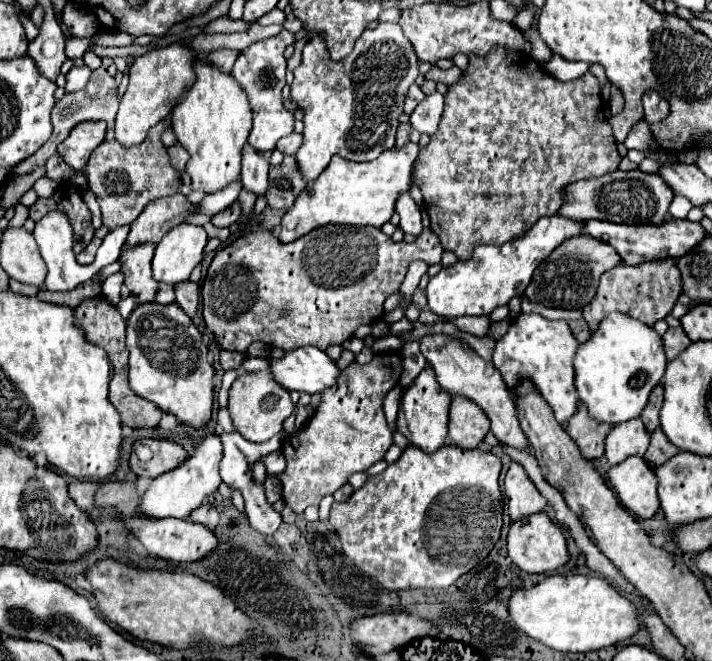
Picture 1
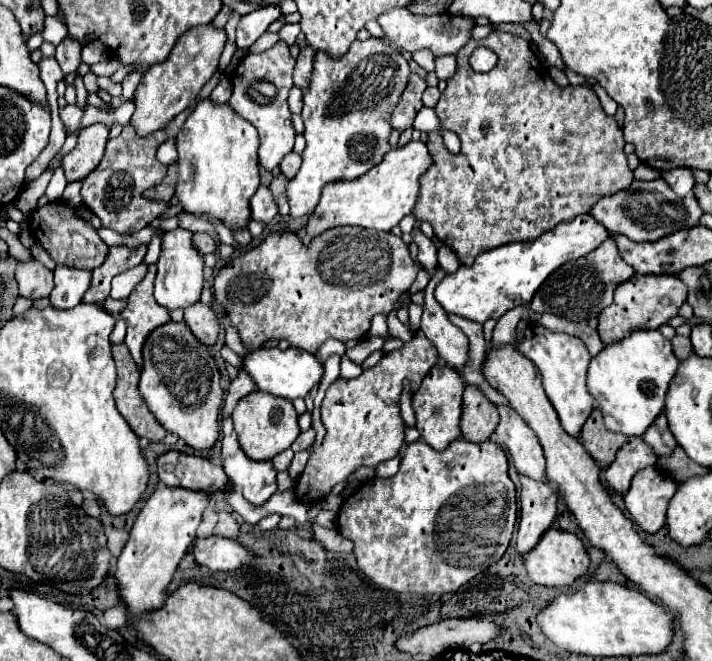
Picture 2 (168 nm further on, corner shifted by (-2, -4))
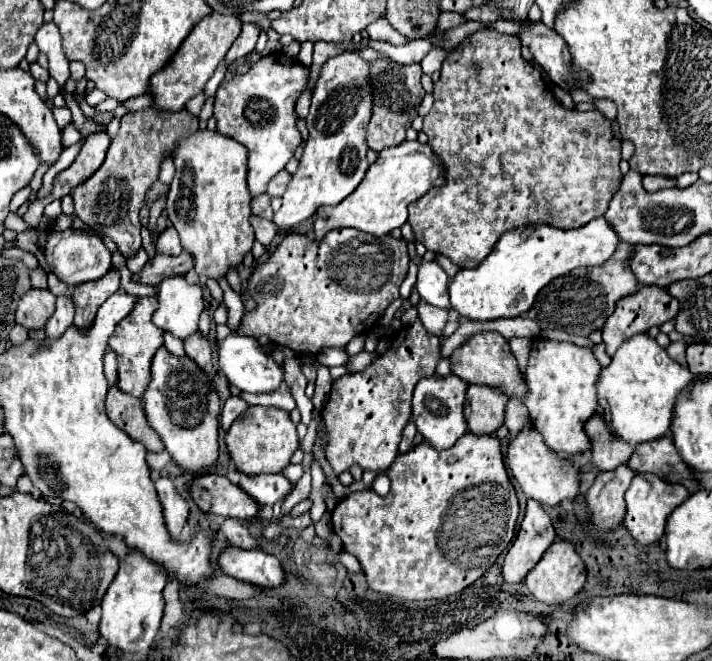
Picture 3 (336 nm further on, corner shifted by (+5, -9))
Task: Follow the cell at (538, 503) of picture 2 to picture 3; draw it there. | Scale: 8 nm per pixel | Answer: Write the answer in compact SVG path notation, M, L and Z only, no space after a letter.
M527 500L525 518L503 562L505 582L509 584L521 582L527 576L527 572L539 562L539 558L553 540L555 540L555 530L549 514L543 510L539 502Z

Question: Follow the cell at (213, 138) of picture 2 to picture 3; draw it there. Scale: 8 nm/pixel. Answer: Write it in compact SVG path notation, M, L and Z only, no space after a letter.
M199 128L197 132L181 138L173 150L175 162L175 178L171 182L171 190L167 194L167 218L173 228L179 232L181 246L193 254L197 272L219 278L227 274L229 266L237 266L243 256L251 250L255 240L253 228L249 224L251 216L251 192L247 188L247 148L237 140L221 134L219 130Z

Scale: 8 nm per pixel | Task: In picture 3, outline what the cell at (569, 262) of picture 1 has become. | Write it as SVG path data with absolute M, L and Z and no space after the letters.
M619 244L615 254L601 266L593 268L575 268L567 276L559 276L553 282L549 282L545 288L539 290L531 310L527 316L539 324L539 328L551 328L551 330L563 330L569 334L589 336L593 330L601 330L605 320L615 310L615 304L619 298L629 296L637 292L637 278L633 278L633 272L627 264L631 244Z

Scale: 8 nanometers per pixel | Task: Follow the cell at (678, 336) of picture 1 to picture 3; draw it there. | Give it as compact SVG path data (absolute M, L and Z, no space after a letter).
M671 342L669 346L667 346L667 354L675 360L675 362L679 362L681 366L687 366L687 362L685 362L685 342Z

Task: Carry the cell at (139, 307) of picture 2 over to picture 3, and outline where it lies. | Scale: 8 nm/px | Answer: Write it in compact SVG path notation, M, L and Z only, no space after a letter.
M143 296L137 300L133 312L129 312L129 316L125 320L121 320L113 332L113 336L109 338L109 346L117 352L119 356L119 388L127 394L133 396L143 396L147 384L149 384L149 364L151 358L155 356L157 348L163 344L163 330L157 328L151 322L151 314L157 308L157 298L155 296Z

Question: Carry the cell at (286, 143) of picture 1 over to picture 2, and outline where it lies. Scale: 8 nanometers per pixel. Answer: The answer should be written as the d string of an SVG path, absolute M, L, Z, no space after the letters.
M292 151L292 153L288 153L288 155L284 157L284 161L280 163L280 171L286 175L286 179L294 179L296 173L298 173L298 169L300 169L300 165L302 165L302 157Z

